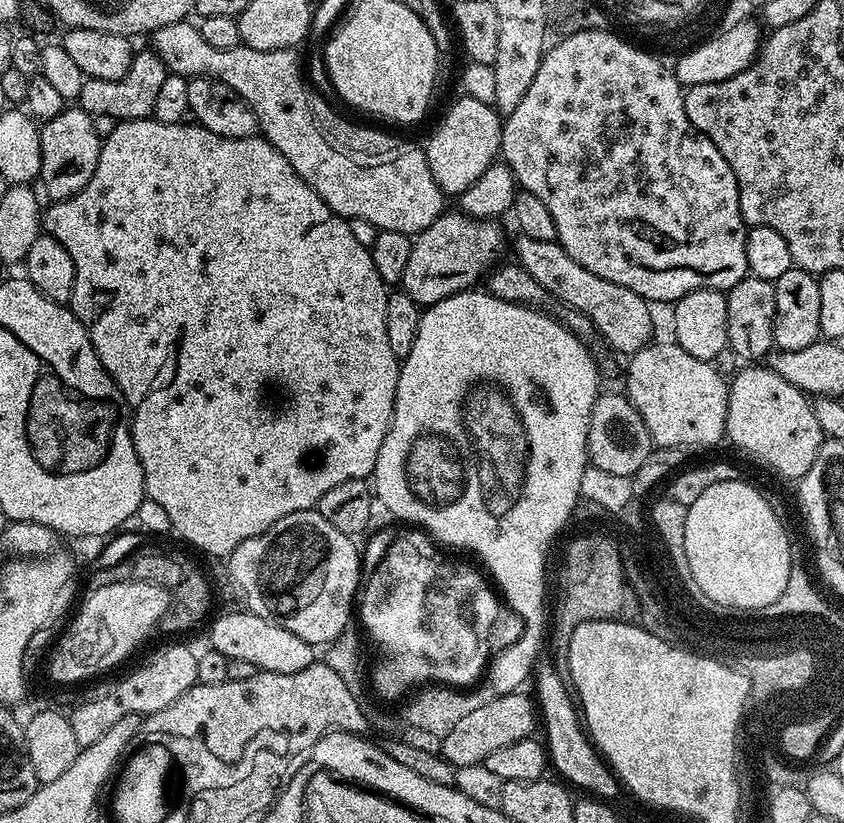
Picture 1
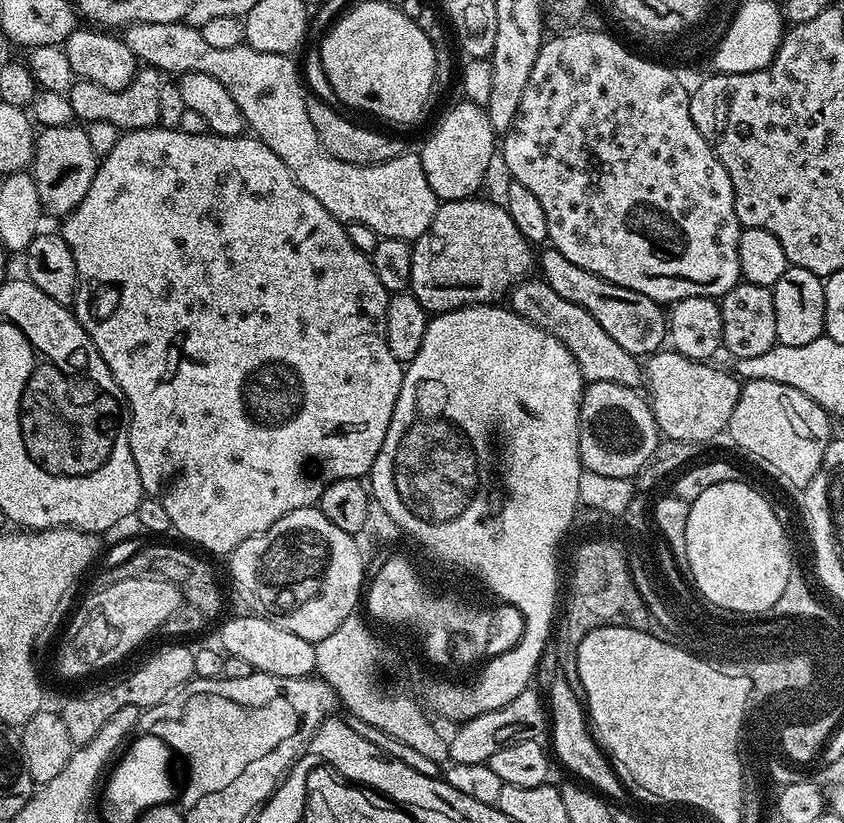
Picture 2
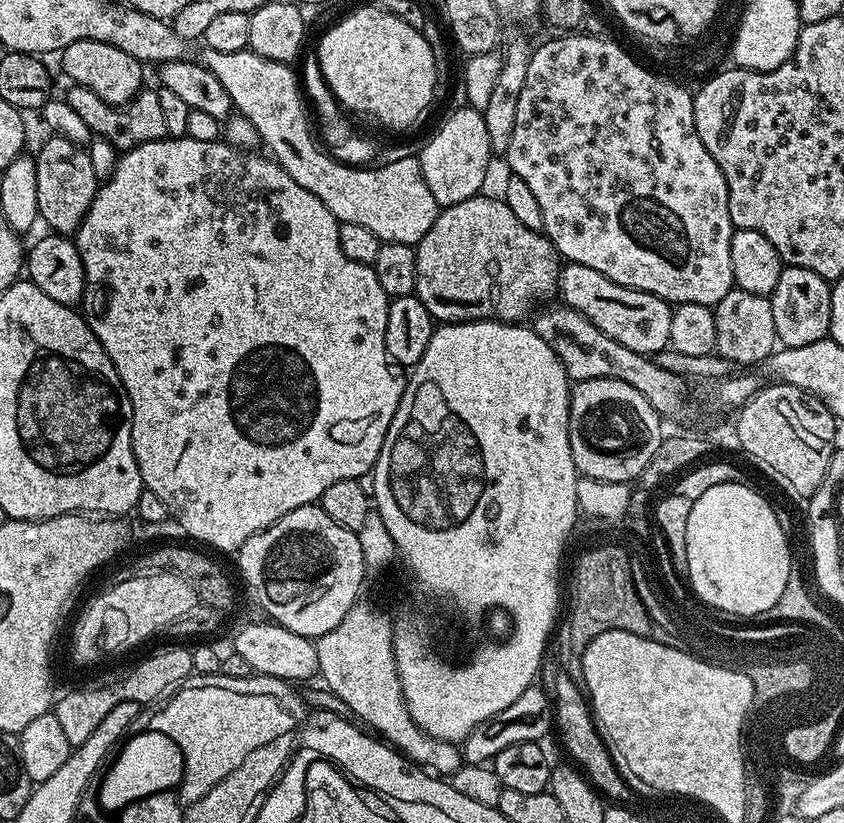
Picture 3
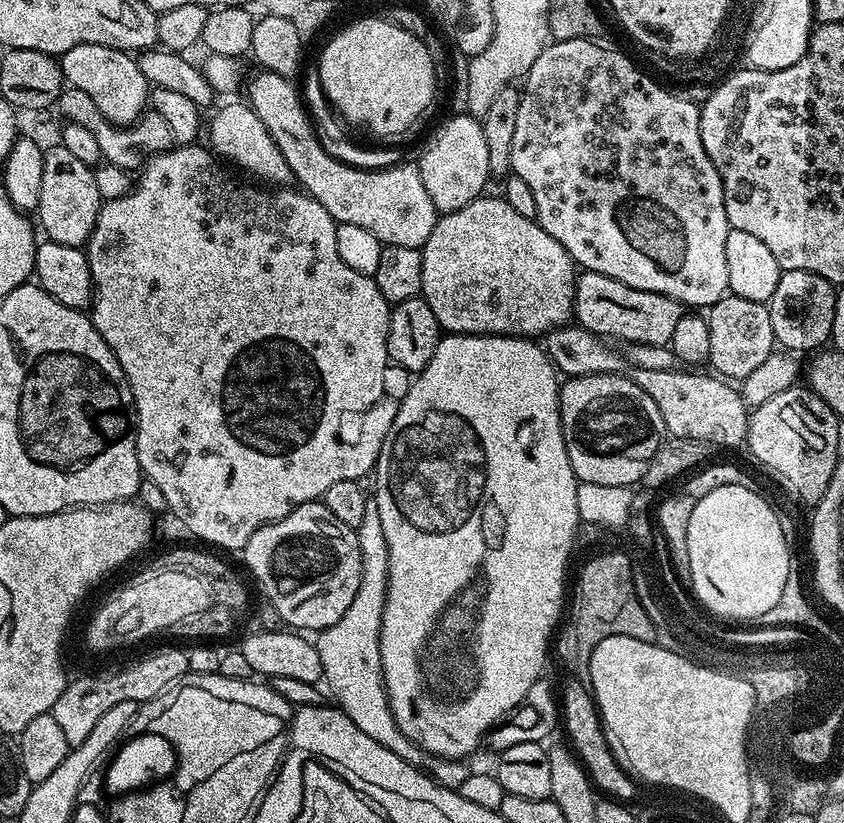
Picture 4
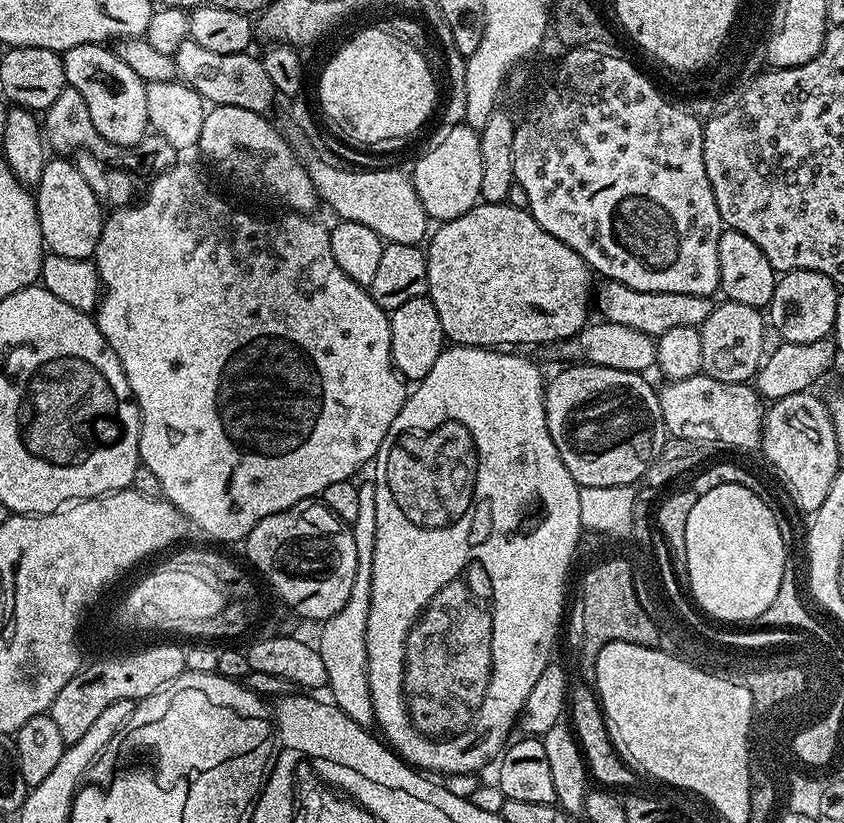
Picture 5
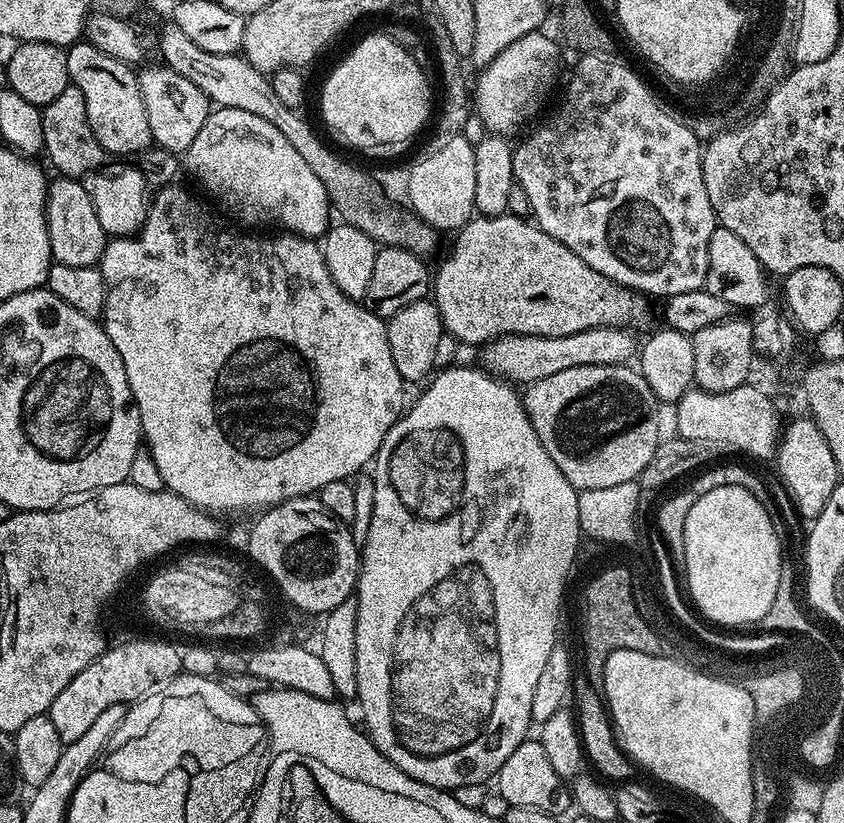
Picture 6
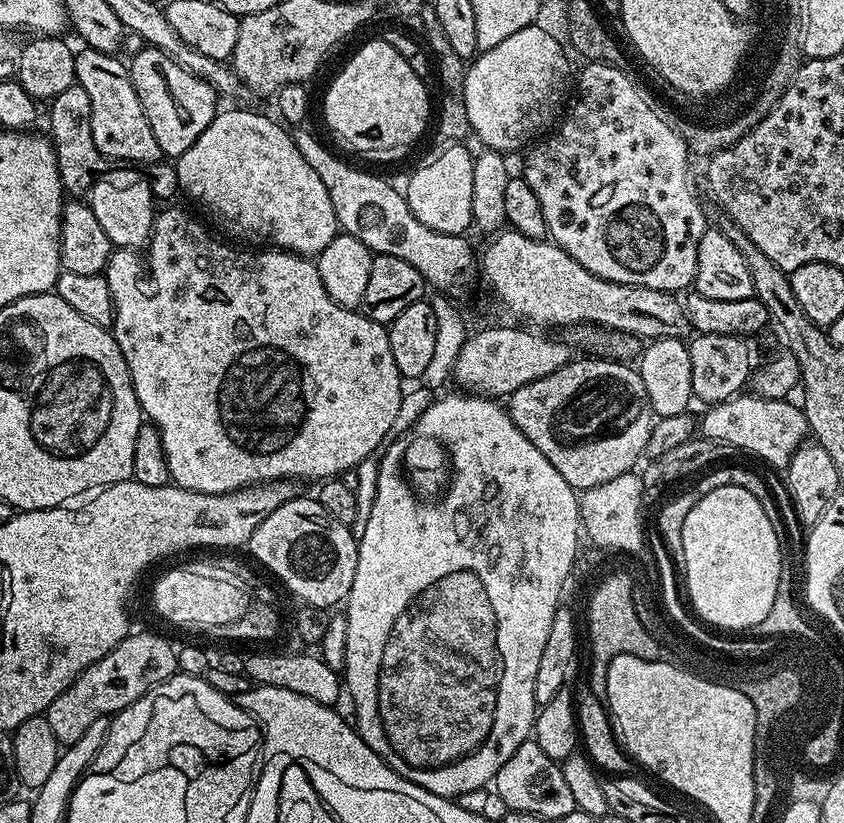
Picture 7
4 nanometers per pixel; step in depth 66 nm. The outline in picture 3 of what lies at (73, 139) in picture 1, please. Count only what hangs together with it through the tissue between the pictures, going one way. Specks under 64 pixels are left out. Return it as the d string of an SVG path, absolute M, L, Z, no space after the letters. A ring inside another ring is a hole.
M49 135L49 140L45 142L40 148L40 153L35 153L34 159L36 161L36 169L38 170L38 217L41 221L44 220L49 224L51 231L56 234L72 234L75 233L76 229L80 227L82 218L86 218L86 210L90 210L90 202L94 202L96 197L96 189L98 187L98 179L96 180L96 168L92 165L92 160L87 156L85 149L76 145L74 142L68 141L64 137L58 135Z

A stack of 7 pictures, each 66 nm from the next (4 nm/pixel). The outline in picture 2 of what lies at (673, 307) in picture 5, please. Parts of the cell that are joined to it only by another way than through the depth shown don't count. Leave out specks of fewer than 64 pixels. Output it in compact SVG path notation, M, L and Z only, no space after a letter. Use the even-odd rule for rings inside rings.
M548 246L544 250L538 256L538 272L554 294L562 294L566 302L574 302L574 306L582 306L582 310L594 314L594 322L631 356L647 358L661 351L663 344L660 343L666 340L666 312L657 301L646 298L646 294L638 294L638 290L604 280L590 270L582 270L582 266L574 266L557 248Z

